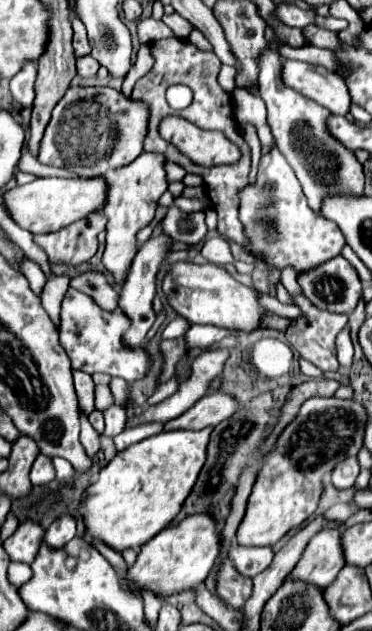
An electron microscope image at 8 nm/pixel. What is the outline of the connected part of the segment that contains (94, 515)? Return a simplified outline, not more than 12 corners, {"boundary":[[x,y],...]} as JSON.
{"boundary":[[212,427],[162,431],[100,471],[86,535],[136,549],[172,523]]}

